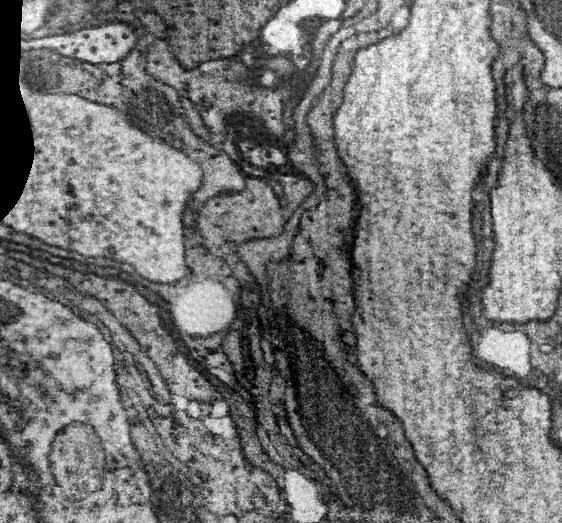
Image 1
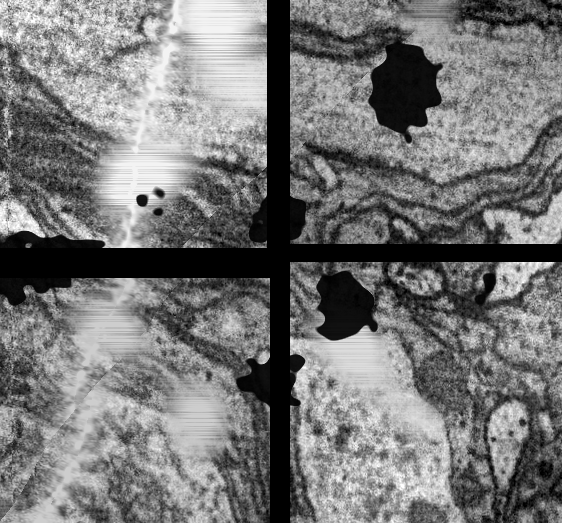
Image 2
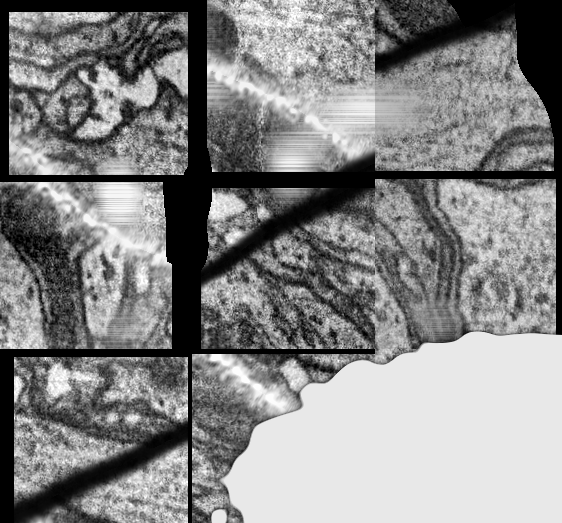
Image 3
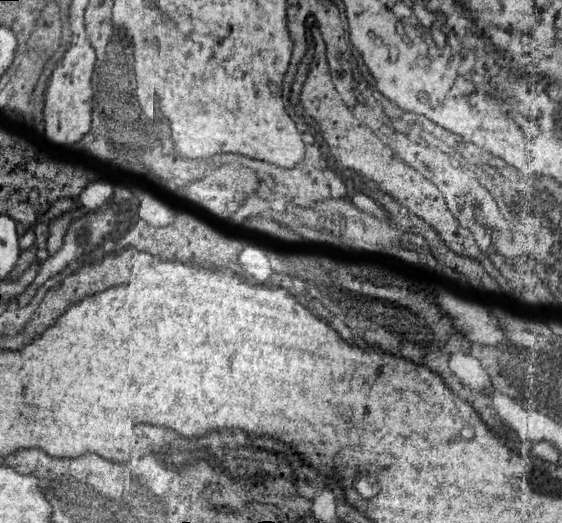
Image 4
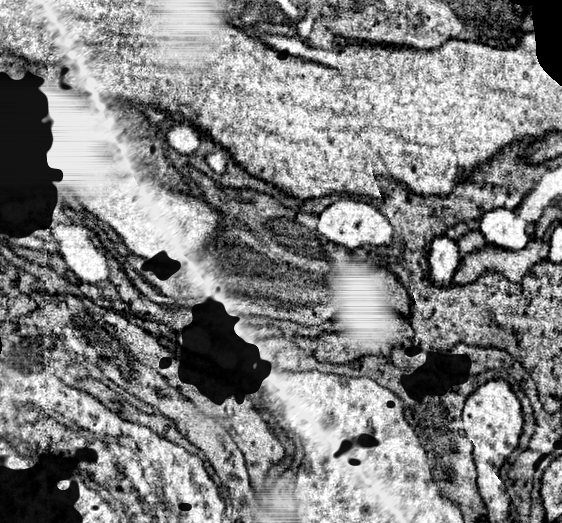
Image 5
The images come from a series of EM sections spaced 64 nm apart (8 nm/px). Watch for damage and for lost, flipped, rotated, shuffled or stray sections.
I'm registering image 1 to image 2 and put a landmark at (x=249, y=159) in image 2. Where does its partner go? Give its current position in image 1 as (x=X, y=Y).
(x=370, y=280)

